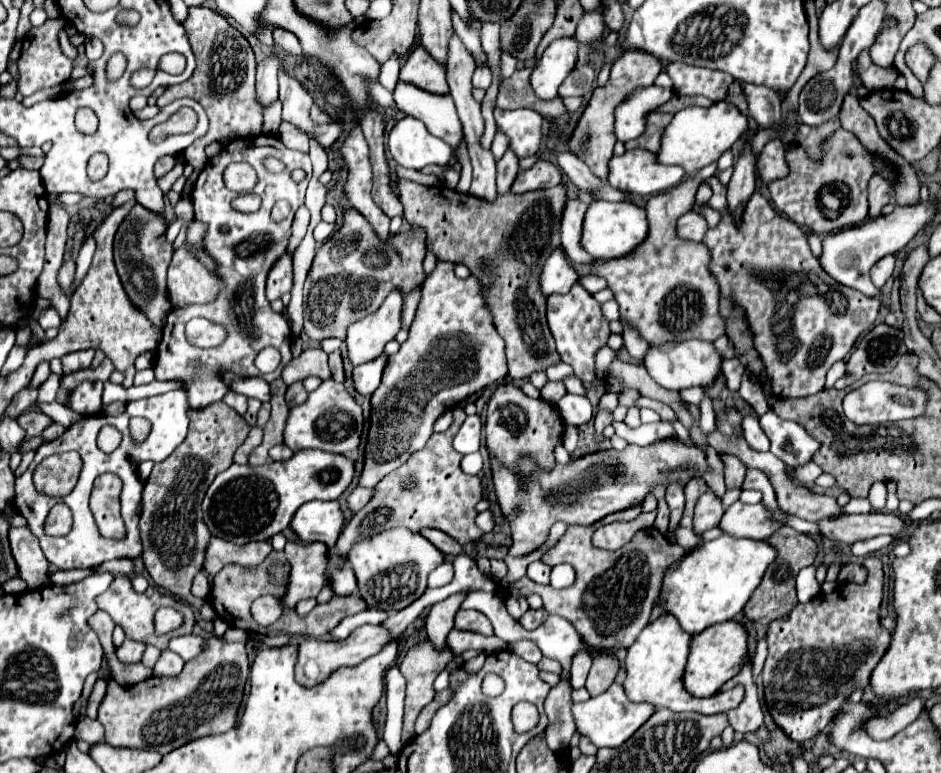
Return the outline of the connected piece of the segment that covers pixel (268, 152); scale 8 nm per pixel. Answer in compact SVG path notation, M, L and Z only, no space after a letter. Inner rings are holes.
M259 135L255 139L237 139L229 147L223 147L219 155L207 161L205 169L195 181L193 187L193 205L195 205L195 219L205 221L209 225L207 233L207 253L217 261L219 265L219 277L225 279L227 287L219 301L211 305L189 305L185 309L171 309L167 315L167 325L161 335L161 343L155 349L155 377L159 381L179 381L185 385L189 407L199 411L203 407L209 407L217 401L221 401L229 393L229 385L223 381L223 371L231 371L237 377L263 377L265 381L273 381L281 375L283 367L291 361L291 325L285 315L273 313L269 307L269 301L265 297L265 281L271 271L271 267L287 253L289 237L291 237L291 225L295 211L305 203L305 189L307 183L293 183L291 171L303 169L307 175L311 175L311 159L309 153L295 151L283 147L283 141L273 135ZM265 157L277 157L285 163L285 171L281 173L269 173L263 167ZM231 161L247 161L255 167L259 183L255 185L253 193L261 197L261 207L253 213L241 213L233 209L233 199L239 195L235 191L229 191L223 183L223 169ZM279 199L287 199L291 211L285 219L275 221L273 219L273 207ZM245 221L245 223L243 223ZM193 317L205 317L211 319L223 327L227 327L229 337L223 345L213 349L199 349L189 343L183 343L183 327ZM265 347L275 347L281 353L281 363L275 369L275 373L261 375L257 367L253 365L257 353ZM189 361L201 361L203 371L189 373ZM189 377L195 377L197 381L187 381Z

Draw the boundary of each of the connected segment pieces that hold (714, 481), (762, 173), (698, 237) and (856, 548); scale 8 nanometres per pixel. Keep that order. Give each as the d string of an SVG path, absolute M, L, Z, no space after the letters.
M705 446L705 455L707 455L707 471L705 471L703 479L709 487L709 491L721 499L723 493L727 491L725 479L723 479L723 463L719 459L719 453L713 447Z
M771 139L757 161L757 175L763 183L771 183L775 179L783 179L789 175L787 159L785 159L785 149L779 139Z
M695 209L687 211L687 213L681 215L679 221L677 221L679 237L689 239L689 241L703 241L707 229L709 229L709 225L707 225L705 217L703 217L699 211L695 211Z
M881 535L869 540L858 541L851 546L851 554L853 556L866 556L883 547L887 547L887 545L895 545L897 541L899 541L897 537L889 535Z

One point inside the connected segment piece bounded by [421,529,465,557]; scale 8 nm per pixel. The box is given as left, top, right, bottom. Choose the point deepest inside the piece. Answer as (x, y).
(442, 541)

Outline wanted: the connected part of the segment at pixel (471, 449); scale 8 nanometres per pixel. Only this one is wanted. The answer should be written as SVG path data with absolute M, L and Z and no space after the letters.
M469 415L453 439L453 449L461 455L475 453L481 441L481 421L477 415Z

